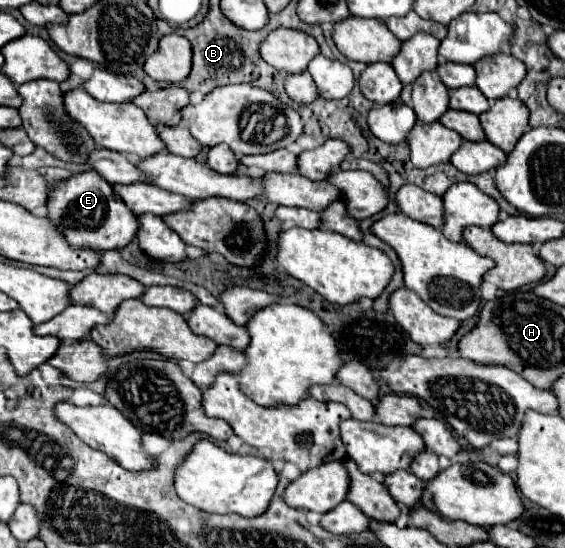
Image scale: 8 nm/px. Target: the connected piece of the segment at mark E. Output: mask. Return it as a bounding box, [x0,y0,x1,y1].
[48,170,140,252]

